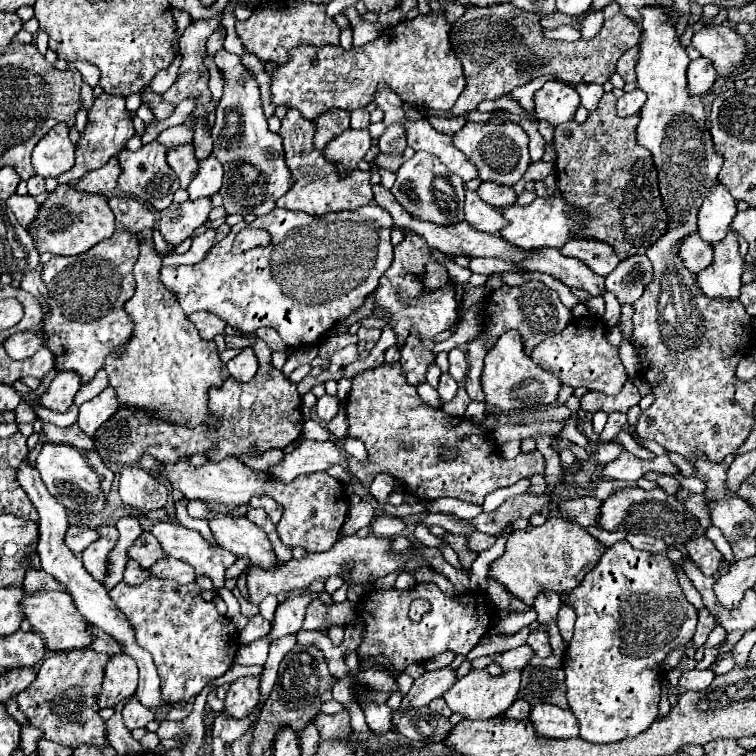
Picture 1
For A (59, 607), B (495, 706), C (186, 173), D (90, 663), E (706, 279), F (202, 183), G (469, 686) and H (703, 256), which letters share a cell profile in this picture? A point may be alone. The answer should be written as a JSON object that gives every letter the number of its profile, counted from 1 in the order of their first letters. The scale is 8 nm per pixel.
{"A":1,"B":2,"C":3,"D":4,"E":5,"F":6,"G":2,"H":7}

